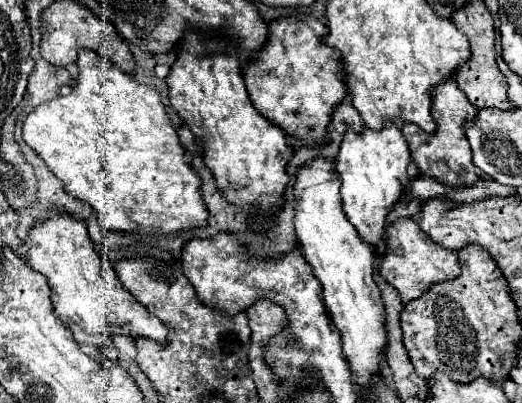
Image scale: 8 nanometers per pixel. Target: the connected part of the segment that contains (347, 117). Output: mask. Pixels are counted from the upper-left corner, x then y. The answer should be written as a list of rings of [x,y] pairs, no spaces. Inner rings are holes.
[[[344,99],[344,101],[340,103],[340,107],[334,111],[332,127],[334,127],[340,135],[346,135],[346,131],[360,133],[360,131],[364,129],[362,119],[360,119],[360,113],[354,109],[354,105],[350,103],[350,99]]]

